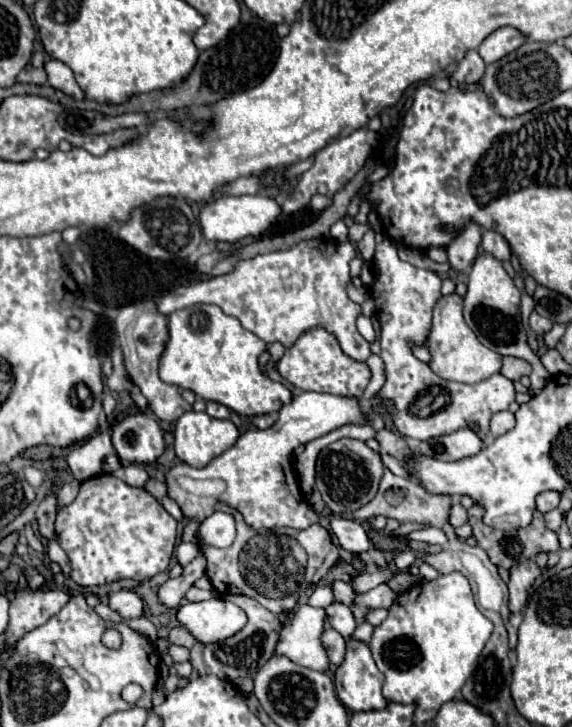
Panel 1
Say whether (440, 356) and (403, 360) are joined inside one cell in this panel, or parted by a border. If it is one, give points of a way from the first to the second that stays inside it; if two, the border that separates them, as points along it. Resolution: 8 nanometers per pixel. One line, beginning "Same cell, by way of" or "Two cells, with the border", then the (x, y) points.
Two cells, with the border (428, 363), (431, 370), (439, 378), (467, 384), (476, 384), (490, 378), (493, 374), (500, 373)

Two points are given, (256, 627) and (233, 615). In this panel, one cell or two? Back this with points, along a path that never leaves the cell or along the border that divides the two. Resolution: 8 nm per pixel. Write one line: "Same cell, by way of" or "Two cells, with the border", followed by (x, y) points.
Two cells, with the border (196, 641), (201, 642), (201, 644), (222, 642), (244, 628), (248, 620), (245, 611), (236, 604), (233, 604), (229, 599), (224, 599), (223, 596)

